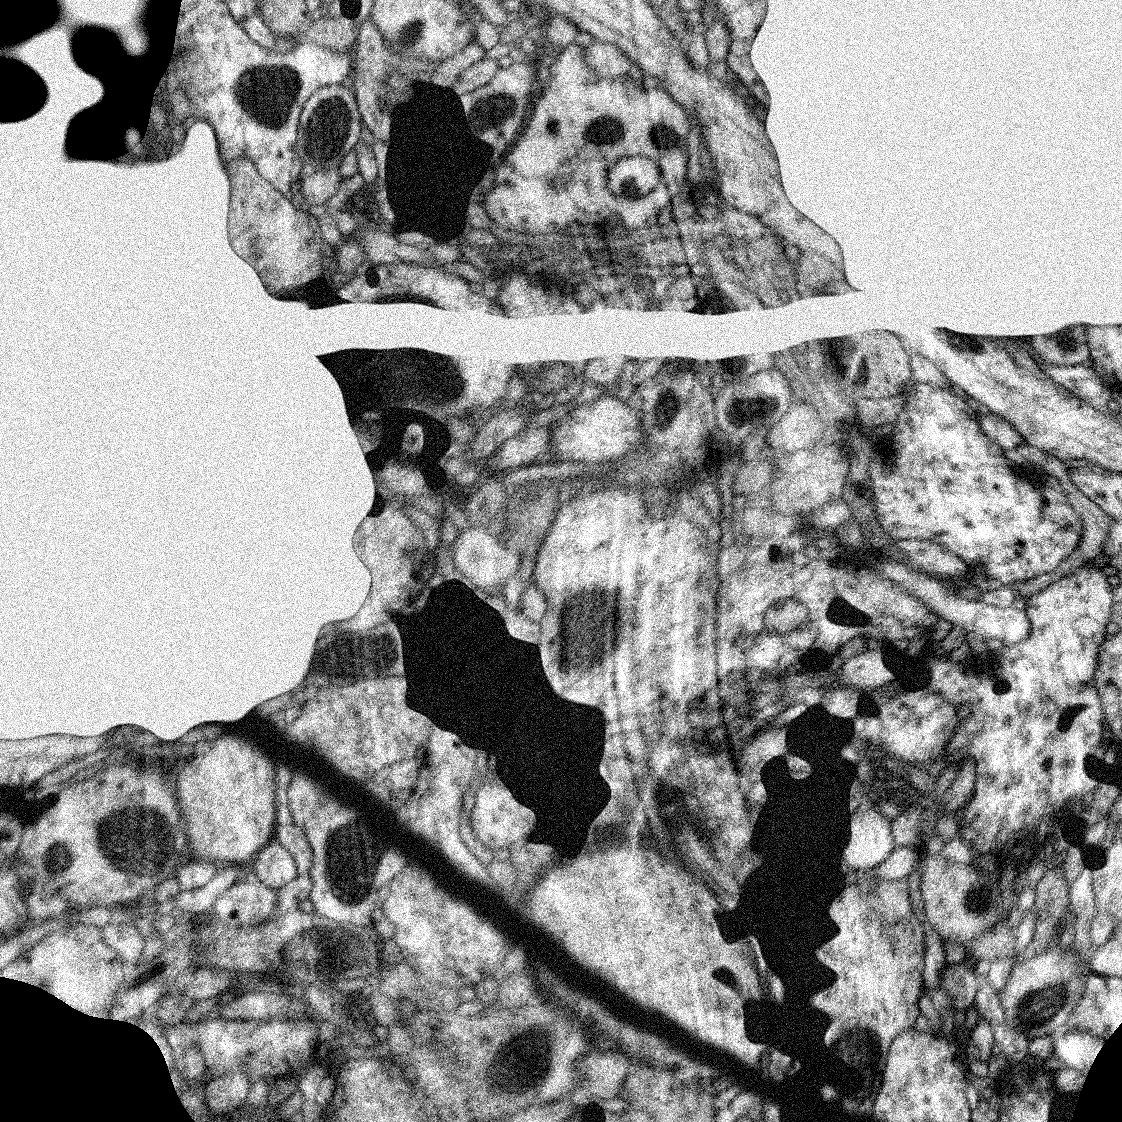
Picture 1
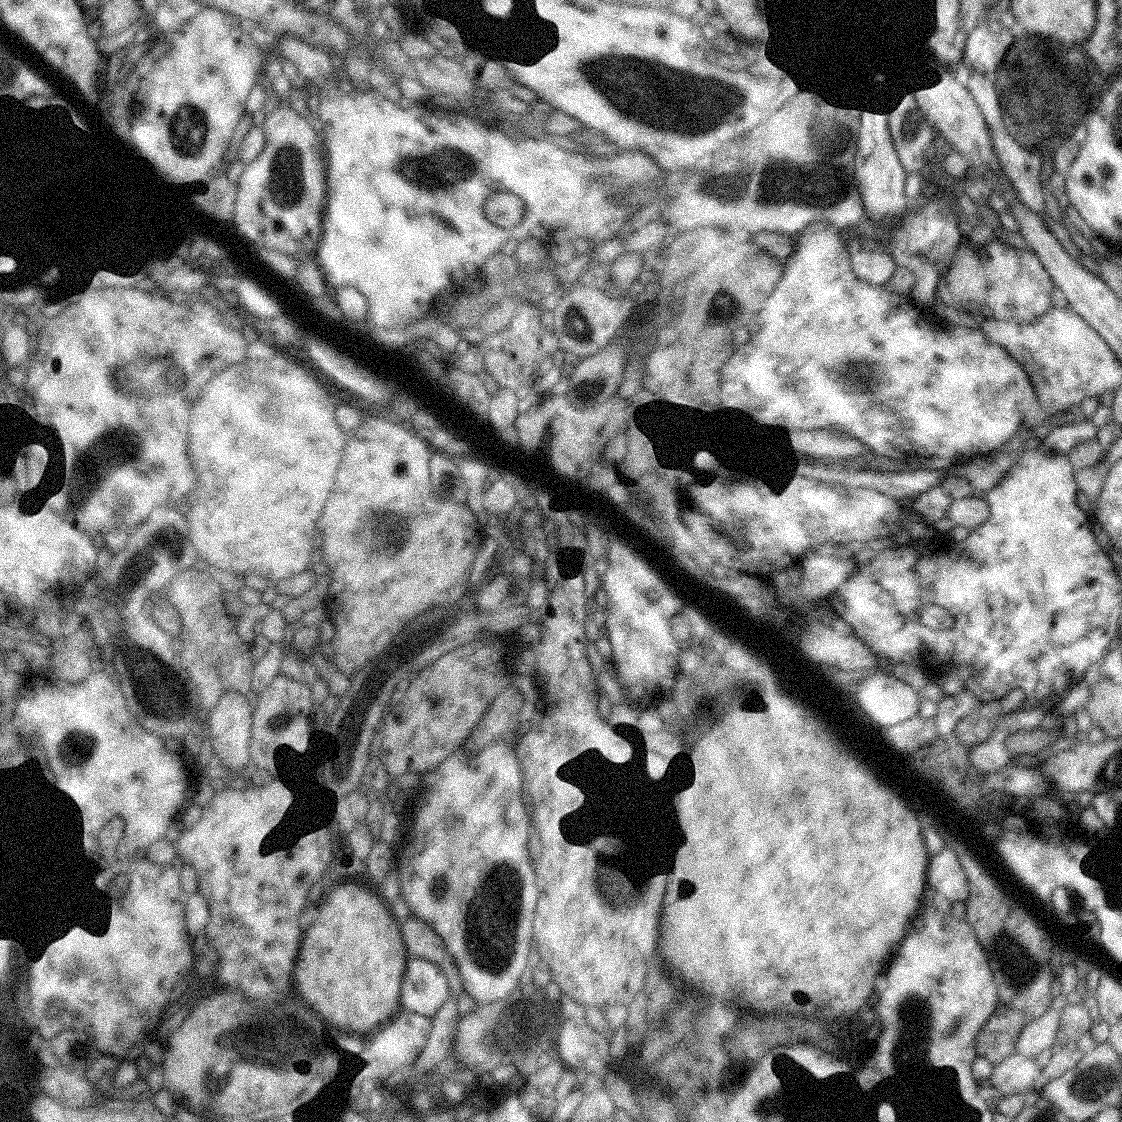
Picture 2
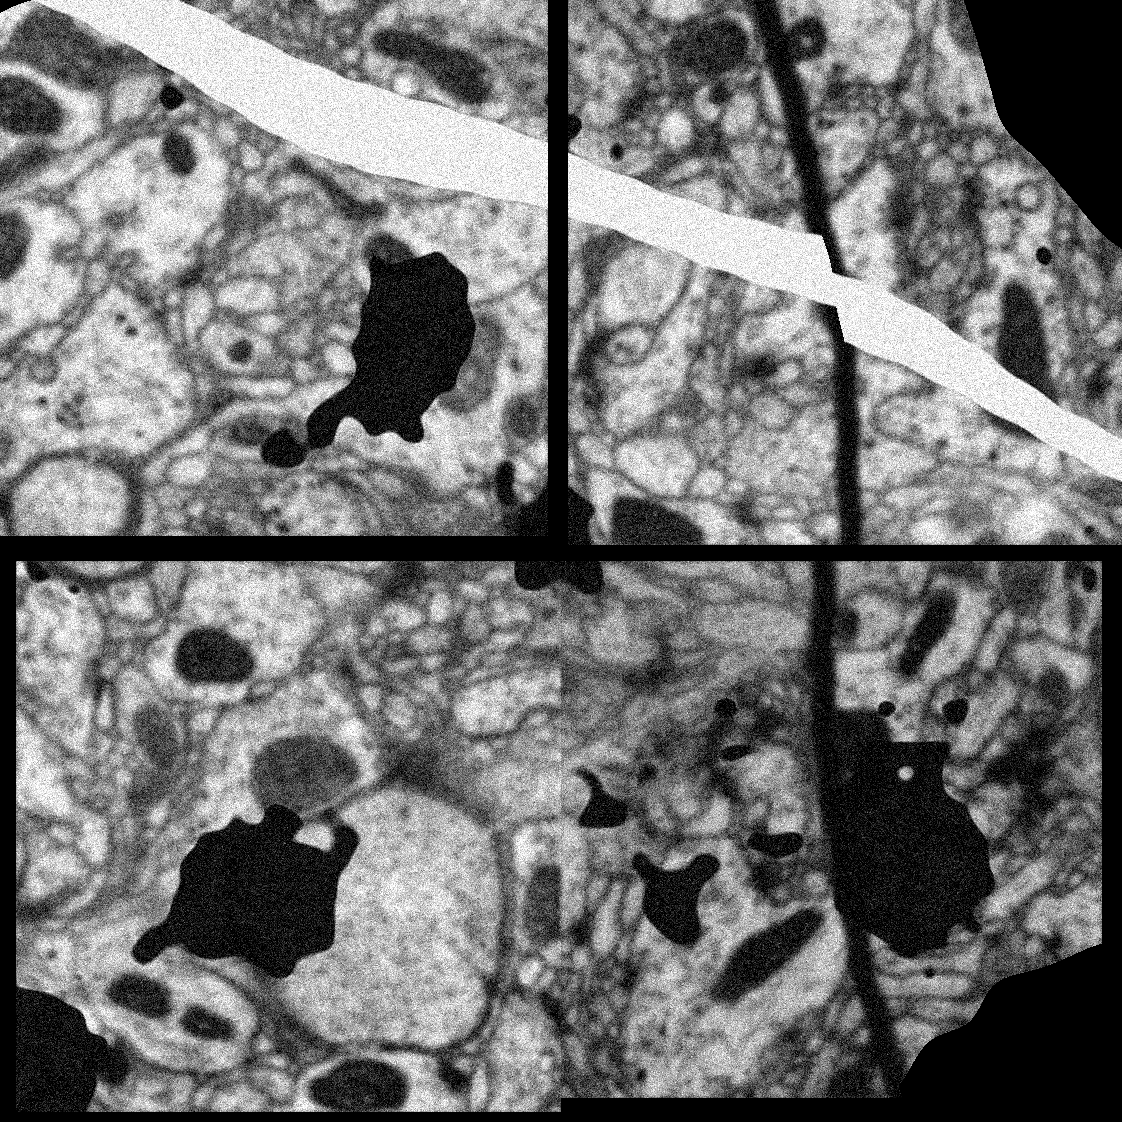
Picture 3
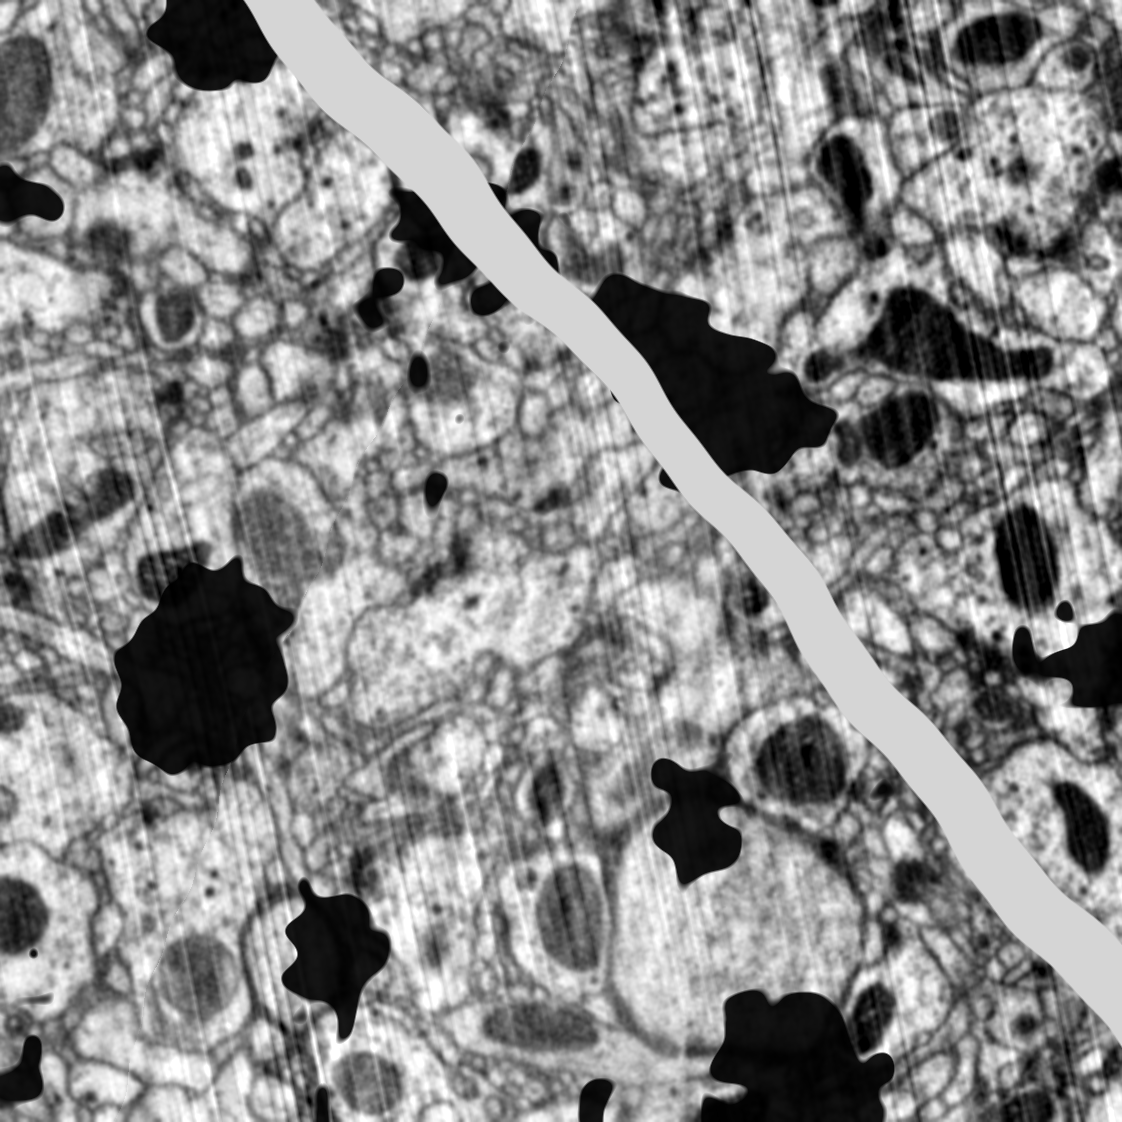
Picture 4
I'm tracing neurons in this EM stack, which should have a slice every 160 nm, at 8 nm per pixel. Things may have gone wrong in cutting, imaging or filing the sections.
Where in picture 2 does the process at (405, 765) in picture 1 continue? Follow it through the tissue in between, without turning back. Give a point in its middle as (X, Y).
(501, 720)

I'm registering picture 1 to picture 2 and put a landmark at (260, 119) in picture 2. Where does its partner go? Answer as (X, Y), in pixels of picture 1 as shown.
(483, 59)

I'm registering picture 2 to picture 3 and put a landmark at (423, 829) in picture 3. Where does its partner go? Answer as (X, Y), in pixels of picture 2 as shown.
(737, 763)

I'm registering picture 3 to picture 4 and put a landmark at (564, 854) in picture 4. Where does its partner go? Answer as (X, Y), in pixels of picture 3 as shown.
(346, 743)

